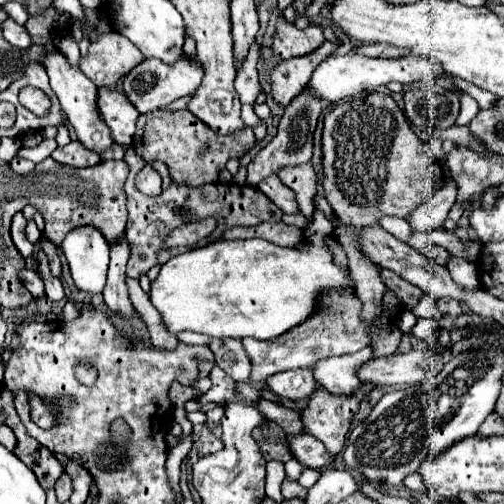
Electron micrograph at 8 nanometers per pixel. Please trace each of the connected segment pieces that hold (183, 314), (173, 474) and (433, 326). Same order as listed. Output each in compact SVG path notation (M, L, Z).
M315 206L313 225L305 231L303 247L279 247L265 239L219 239L205 247L185 251L171 257L161 267L157 281L151 283L151 303L161 313L167 329L175 335L179 331L193 331L217 339L253 337L269 341L281 333L287 333L301 321L307 321L309 315L315 313L323 293L333 289L355 291L353 279L333 261L333 253L329 253L329 245L325 245L325 239L329 237L333 237L333 227L325 219L323 211Z
M187 435L179 445L171 447L169 453L167 453L165 471L167 471L167 481L169 481L169 487L171 487L173 495L181 495L181 491L179 491L179 471L181 471L183 459L191 451L191 447L193 447L193 437Z
M419 319L417 325L413 327L411 335L417 337L417 339L427 341L427 339L431 339L431 337L437 333L437 329L439 329L439 325L437 325L435 319Z

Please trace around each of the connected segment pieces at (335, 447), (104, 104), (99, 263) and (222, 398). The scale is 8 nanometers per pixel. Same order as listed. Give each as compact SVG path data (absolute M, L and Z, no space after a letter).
M361 381L361 393L353 393L353 397L335 397L335 393L329 391L315 391L311 395L301 421L307 427L307 433L317 437L333 457L343 449L351 419L359 409L361 399L373 387L375 385Z
M107 87L97 89L97 109L101 111L101 119L111 131L113 143L129 145L133 141L135 123L141 115L135 105L121 91L111 91Z
M85 225L71 229L61 243L61 249L69 261L71 277L75 285L91 295L101 293L107 281L109 243L99 229Z
M215 365L209 375L212 378L212 386L202 397L196 399L196 401L204 406L210 402L222 402L229 401L235 397L235 381Z

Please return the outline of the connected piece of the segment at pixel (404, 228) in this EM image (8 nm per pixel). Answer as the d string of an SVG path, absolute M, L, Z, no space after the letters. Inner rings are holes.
M381 217L379 225L381 225L385 231L389 231L391 235L395 235L397 239L401 239L401 241L407 241L407 237L413 233L413 231L409 229L409 223L407 223L405 219L399 219L399 217Z

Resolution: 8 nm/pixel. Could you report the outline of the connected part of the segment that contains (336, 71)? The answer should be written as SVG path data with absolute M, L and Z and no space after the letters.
M359 53L351 55L331 55L325 59L311 75L309 87L315 95L335 103L345 97L353 97L361 91L373 91L377 87L385 87L391 81L399 81L401 85L413 85L413 83L433 83L443 75L441 65L429 57L417 57L417 55L405 55L399 59L383 59L383 57L361 57Z

